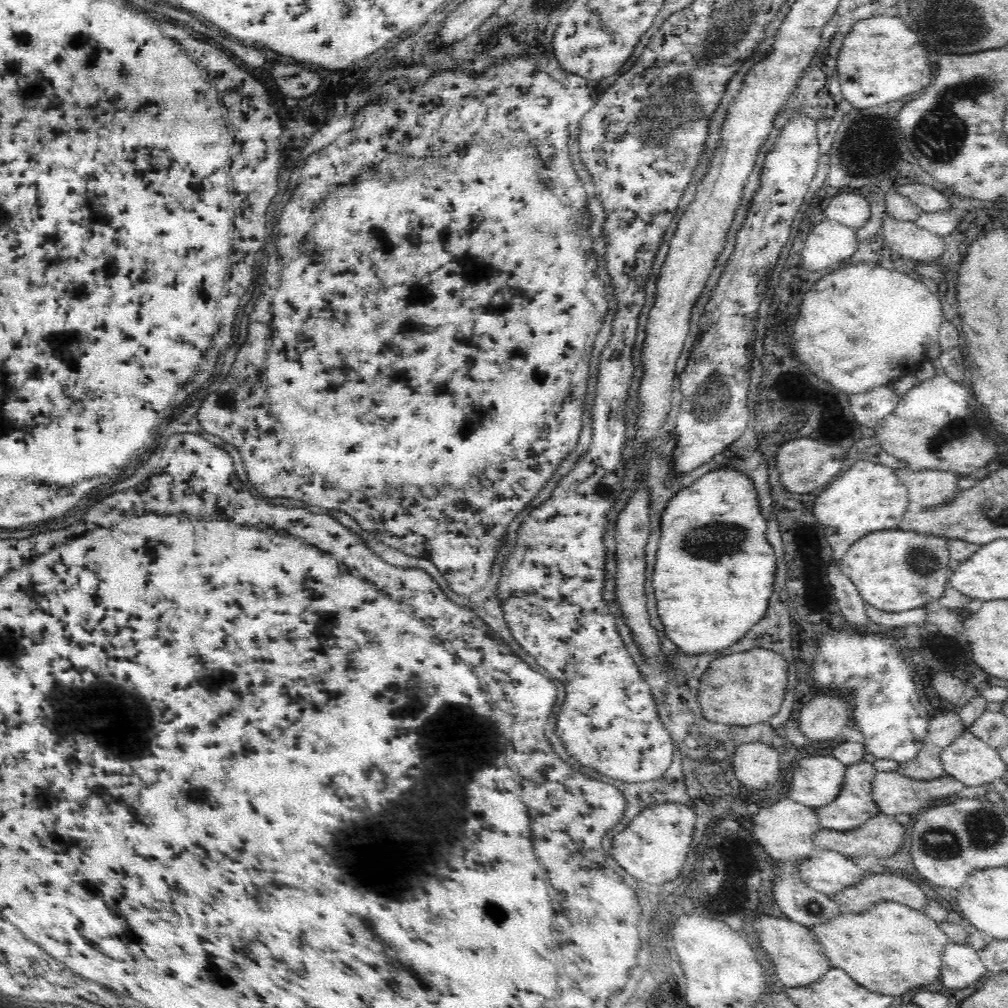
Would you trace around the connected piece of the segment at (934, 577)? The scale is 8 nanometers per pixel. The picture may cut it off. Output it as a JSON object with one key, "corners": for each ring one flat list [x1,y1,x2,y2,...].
{"corners":[[889,529,862,536,842,558,842,570,858,586,864,603,886,612,936,605,948,588,949,546,946,537]]}

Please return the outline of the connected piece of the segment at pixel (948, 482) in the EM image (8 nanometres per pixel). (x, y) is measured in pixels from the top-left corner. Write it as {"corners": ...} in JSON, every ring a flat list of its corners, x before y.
{"corners":[[900,468,900,470,895,470,896,476,903,486,909,493,909,500,912,506,917,509,928,508,928,506,938,506,942,502,948,502,955,498,955,495,959,494,959,482,960,476,955,473,950,473,942,470,924,470,919,472,914,472,910,469]]}

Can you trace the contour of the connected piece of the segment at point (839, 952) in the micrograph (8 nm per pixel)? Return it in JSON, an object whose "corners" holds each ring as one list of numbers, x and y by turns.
{"corners":[[890,901,858,914,838,914,808,929,821,944,830,967,846,970,860,986,886,996,902,996,910,988,937,983,941,976,941,957,950,942,938,923,923,911]]}

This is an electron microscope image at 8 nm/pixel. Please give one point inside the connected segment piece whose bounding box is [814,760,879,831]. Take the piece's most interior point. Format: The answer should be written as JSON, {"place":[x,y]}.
{"place":[854,805]}

